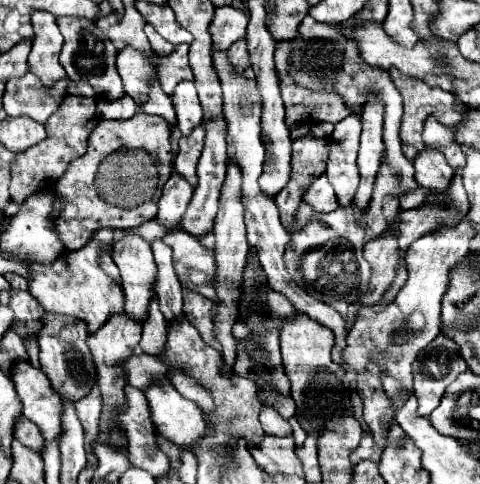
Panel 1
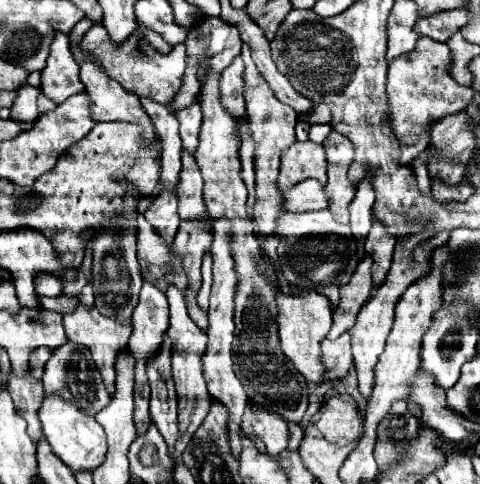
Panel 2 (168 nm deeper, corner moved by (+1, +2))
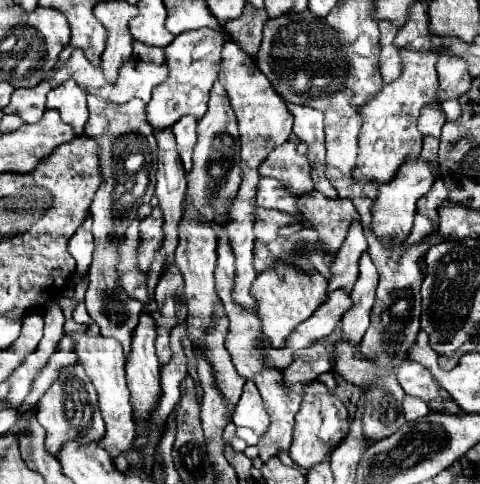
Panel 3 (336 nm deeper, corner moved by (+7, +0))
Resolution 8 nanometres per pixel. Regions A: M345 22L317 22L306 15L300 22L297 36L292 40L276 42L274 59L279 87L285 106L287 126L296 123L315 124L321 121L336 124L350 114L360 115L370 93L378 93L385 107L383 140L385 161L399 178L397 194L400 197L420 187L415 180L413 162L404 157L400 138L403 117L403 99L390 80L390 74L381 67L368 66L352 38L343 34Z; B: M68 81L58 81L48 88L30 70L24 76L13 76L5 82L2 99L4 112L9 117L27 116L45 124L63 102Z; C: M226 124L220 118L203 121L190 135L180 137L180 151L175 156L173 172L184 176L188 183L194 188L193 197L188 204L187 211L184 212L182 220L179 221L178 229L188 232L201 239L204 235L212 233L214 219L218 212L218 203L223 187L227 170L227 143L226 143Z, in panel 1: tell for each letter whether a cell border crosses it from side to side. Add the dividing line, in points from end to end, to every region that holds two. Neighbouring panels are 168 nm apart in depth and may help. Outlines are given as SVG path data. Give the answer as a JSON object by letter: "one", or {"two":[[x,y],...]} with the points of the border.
{"A":{"two":[[291,40],[286,60],[290,76],[308,88],[335,92],[353,113]]},"B":"one","C":{"two":[[201,125],[204,130],[204,144],[196,163],[195,188]]}}

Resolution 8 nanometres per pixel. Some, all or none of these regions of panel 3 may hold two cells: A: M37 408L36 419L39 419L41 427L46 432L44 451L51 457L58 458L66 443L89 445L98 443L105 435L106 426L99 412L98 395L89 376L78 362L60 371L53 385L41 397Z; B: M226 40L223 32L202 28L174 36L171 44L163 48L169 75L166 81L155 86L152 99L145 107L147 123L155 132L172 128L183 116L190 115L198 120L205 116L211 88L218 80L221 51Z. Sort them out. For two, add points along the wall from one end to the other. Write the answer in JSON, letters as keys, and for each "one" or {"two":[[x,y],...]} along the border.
{"A":"one","B":"one"}

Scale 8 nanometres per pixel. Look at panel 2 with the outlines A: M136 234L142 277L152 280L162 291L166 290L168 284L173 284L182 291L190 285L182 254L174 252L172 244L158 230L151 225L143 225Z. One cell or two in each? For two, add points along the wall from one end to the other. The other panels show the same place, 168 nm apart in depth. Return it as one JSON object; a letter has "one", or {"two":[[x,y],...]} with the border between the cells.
{"A":"one"}

